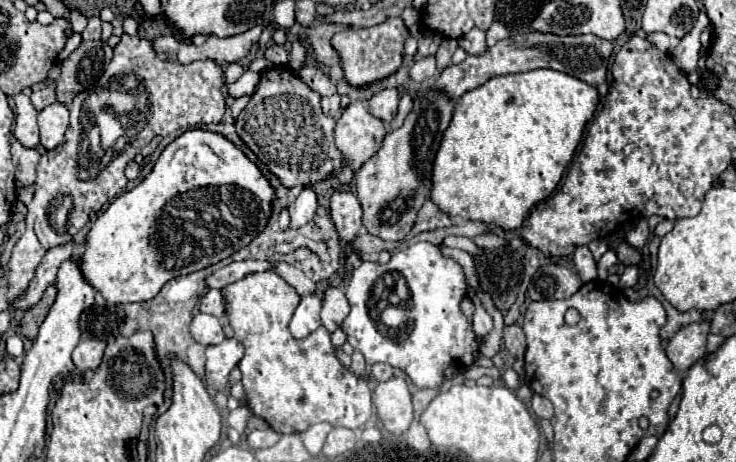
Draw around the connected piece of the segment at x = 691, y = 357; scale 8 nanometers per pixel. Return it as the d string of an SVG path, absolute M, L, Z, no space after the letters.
M709 321L691 323L679 329L679 333L669 341L665 353L679 373L685 373L693 363L697 363L705 355L709 329L711 329Z

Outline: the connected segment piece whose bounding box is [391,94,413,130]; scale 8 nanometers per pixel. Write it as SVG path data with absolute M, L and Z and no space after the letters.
M404 94L401 98L402 99L400 99L397 109L397 114L391 122L391 127L394 130L403 125L407 115L411 112L411 109L413 109L413 100L411 99L410 95Z

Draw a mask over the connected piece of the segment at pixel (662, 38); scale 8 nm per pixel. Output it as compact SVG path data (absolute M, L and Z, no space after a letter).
M649 33L647 39L649 39L659 51L665 51L665 53L673 51L673 49L677 47L677 43L679 43L677 37L669 37L669 35L665 35L665 33Z

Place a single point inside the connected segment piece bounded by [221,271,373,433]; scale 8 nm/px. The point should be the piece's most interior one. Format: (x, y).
(292, 383)

